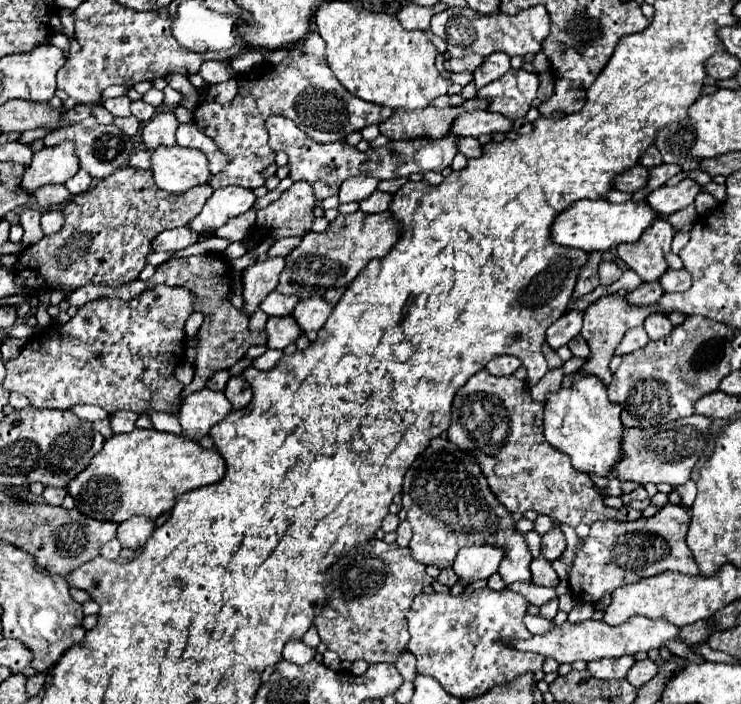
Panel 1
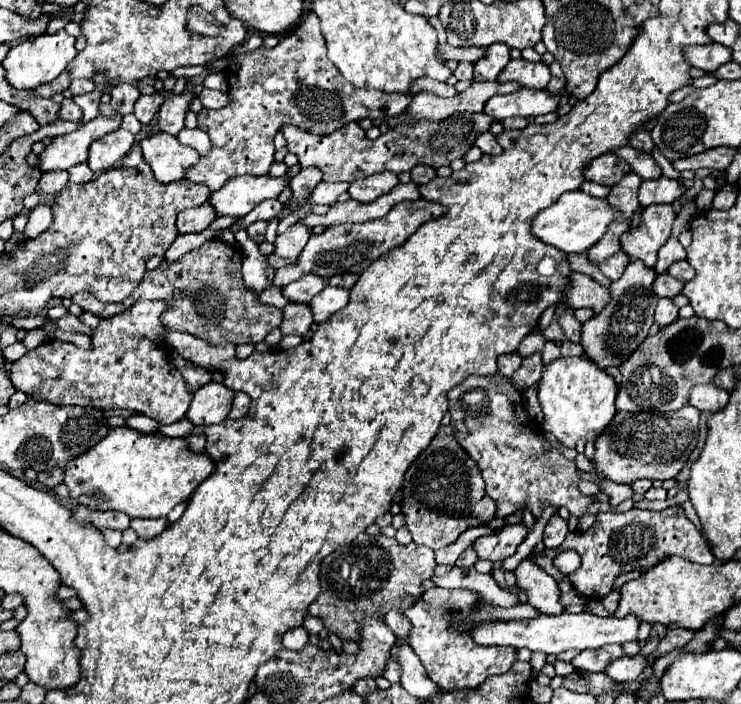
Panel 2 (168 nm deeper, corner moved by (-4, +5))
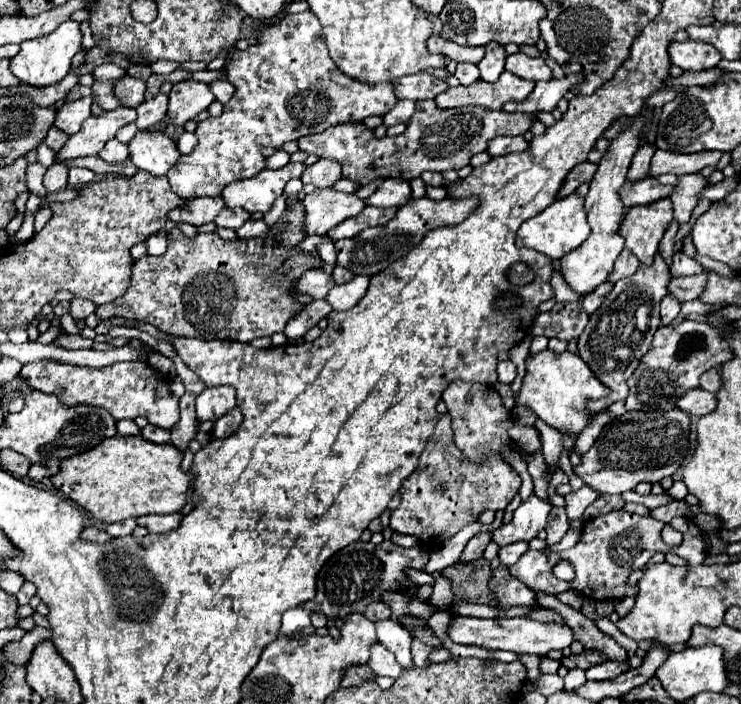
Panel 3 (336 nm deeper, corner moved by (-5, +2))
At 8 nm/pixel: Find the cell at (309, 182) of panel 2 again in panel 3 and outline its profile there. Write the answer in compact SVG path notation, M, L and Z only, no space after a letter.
M317 160L307 166L301 180L303 184L317 184L319 188L329 188L341 178L341 166L335 160Z

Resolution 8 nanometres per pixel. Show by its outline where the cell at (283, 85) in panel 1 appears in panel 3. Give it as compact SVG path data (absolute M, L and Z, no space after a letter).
M305 10L301 14L285 14L283 18L277 18L259 36L259 44L249 46L247 50L235 50L225 70L227 80L235 86L233 98L225 104L221 116L207 118L197 124L195 134L199 138L199 144L191 154L181 156L175 168L171 168L171 174L167 174L171 190L185 200L201 196L219 196L229 182L251 178L265 170L267 162L261 152L265 146L279 148L289 140L323 132L337 124L361 122L367 116L385 116L397 104L393 84L385 82L383 86L367 86L355 82L353 78L347 78L335 66L323 42L319 18L311 10Z

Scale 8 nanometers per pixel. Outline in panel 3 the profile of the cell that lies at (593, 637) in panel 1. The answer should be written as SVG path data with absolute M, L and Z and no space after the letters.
M455 616L449 628L449 638L457 644L473 644L487 650L511 650L517 654L539 654L545 656L549 650L565 650L573 642L577 642L575 632L567 624L543 624L531 618L469 618L469 616Z

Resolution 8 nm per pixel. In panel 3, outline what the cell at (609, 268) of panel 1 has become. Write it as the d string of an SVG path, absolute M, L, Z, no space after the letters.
M623 248L615 266L613 266L613 272L607 278L607 282L617 282L625 276L631 276L631 274L635 274L637 268L639 268L639 260L635 258L635 254L631 254L627 248Z

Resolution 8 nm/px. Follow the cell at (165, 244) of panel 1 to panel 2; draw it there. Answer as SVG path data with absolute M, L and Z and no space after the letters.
M206 203L206 205L182 211L178 215L178 223L176 225L178 225L180 235L184 235L184 233L200 233L214 221L214 217L216 217L214 209L210 207L210 203Z

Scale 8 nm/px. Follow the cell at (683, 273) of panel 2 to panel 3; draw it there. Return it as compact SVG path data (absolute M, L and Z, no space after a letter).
M677 252L673 256L673 264L671 264L671 276L693 276L693 274L701 274L703 272L703 266L689 258L687 254L683 252Z

